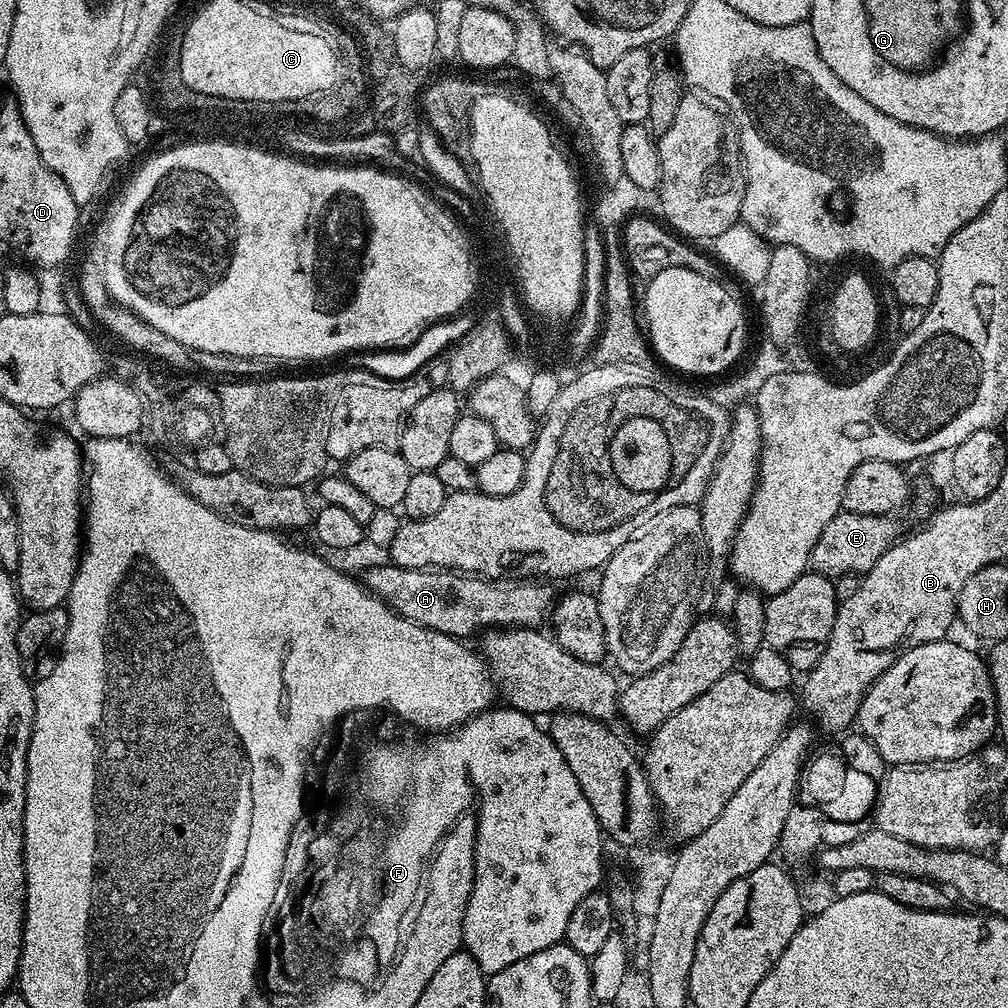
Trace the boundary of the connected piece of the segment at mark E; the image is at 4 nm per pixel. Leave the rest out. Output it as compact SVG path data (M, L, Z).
M840 511L822 530L810 557L811 571L821 572L829 578L839 578L869 572L886 554L888 547L896 543L895 519L892 516L871 516Z

